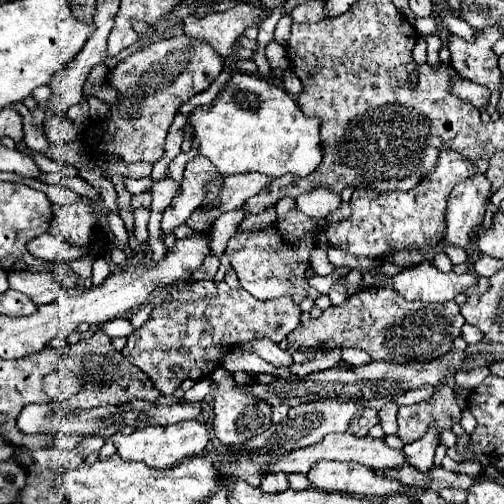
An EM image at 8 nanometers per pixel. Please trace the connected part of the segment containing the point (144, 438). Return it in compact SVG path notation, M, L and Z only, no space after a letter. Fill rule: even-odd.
M187 420L187 422L175 424L175 426L146 426L139 428L137 432L133 432L129 436L115 434L115 436L111 436L111 440L117 446L117 454L125 462L143 462L143 464L149 464L151 468L171 468L179 460L197 456L205 450L205 446L209 442L209 426L199 420Z

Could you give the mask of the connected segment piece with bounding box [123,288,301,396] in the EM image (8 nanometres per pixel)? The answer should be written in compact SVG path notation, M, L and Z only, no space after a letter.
M175 288L171 300L175 304L153 310L149 320L127 338L123 348L123 356L149 374L155 388L165 396L171 396L187 378L205 378L239 342L271 338L279 344L297 328L301 318L301 308L289 296L261 302L243 288L207 298L199 298L191 288Z

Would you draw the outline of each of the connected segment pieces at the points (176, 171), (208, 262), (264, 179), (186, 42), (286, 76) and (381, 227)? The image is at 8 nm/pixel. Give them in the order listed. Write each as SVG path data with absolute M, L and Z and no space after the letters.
M193 142L193 148L191 148L189 152L181 152L168 166L170 177L179 182L180 185L183 180L183 172L186 164L197 155L197 150L195 150L195 148L197 148L198 145L197 142Z
M209 254L209 256L203 260L202 266L193 273L192 279L195 281L212 280L219 266L219 258L213 256L213 254Z
M257 172L227 176L225 184L223 184L223 190L221 190L221 200L219 200L221 212L241 208L245 200L253 198L269 182L271 182L269 176L261 176Z
M175 36L167 38L161 42L155 42L147 46L145 50L137 50L129 58L125 58L117 68L111 72L111 84L119 92L119 100L111 106L111 116L103 124L93 124L91 132L95 134L89 142L89 148L93 152L103 152L103 154L113 154L121 158L123 162L157 162L165 154L165 136L167 130L173 122L173 116L177 114L177 106L185 102L187 98L203 92L223 70L223 58L221 54L205 44L205 40L197 40L191 36Z
M289 68L283 72L283 88L285 88L291 96L299 96L299 94L303 92L303 84L301 84L301 80L299 80Z
M443 148L441 156L437 158L435 170L409 192L373 192L371 188L355 188L349 202L353 210L349 220L325 228L325 238L329 246L369 258L383 258L407 246L431 246L445 232L443 216L449 192L475 172L477 168L473 168L469 160L461 158L459 152L455 152L453 148Z

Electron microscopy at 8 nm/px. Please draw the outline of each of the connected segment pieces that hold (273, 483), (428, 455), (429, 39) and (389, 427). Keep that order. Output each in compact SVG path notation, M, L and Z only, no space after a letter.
M271 472L261 480L261 492L285 492L287 488L289 482L283 472Z
M431 424L429 432L425 432L421 440L405 446L403 450L407 454L409 464L413 464L421 472L427 472L433 466L433 454L435 454L437 444L439 444L439 432L437 432L437 426Z
M427 34L423 36L425 42L427 42L427 64L439 64L439 50L443 46L441 38L437 34Z
M387 402L378 412L379 423L382 426L385 435L397 435L397 411L398 406L393 402Z

